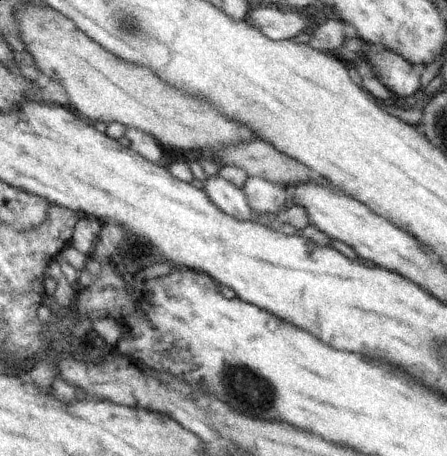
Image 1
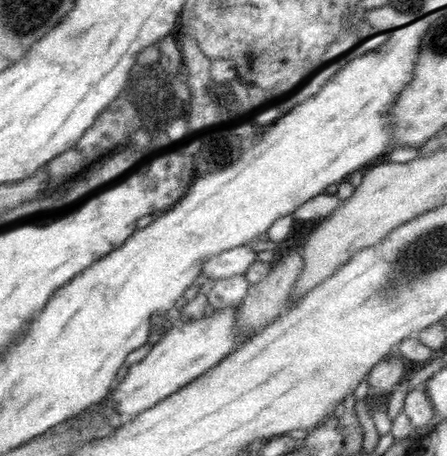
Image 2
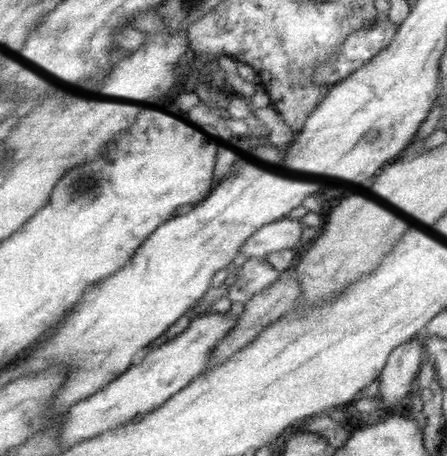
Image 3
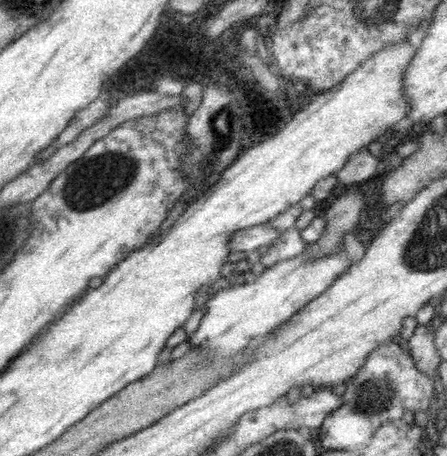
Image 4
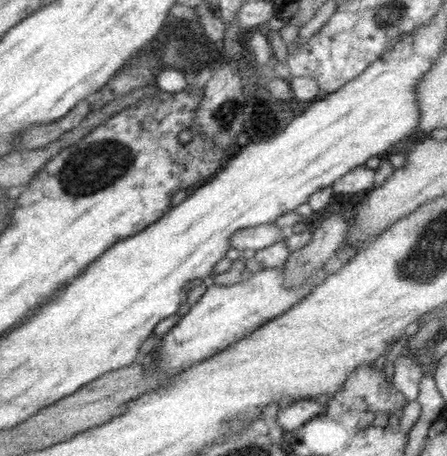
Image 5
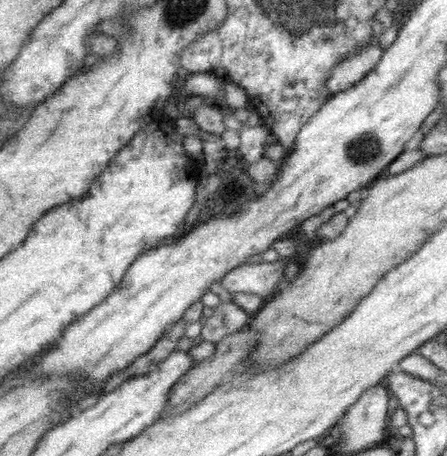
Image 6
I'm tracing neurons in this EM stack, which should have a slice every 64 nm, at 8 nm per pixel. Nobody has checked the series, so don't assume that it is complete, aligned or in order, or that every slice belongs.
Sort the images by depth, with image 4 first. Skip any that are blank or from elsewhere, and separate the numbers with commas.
4, 5, 2, 1, 3, 6

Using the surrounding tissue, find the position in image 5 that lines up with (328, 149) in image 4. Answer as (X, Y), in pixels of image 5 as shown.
(327, 156)

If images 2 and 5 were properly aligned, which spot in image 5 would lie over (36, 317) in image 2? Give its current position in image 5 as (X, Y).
(72, 283)

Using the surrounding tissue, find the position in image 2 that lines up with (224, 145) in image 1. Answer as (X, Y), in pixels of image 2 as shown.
(286, 281)

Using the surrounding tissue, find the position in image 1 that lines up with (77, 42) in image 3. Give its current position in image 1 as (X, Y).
(89, 449)

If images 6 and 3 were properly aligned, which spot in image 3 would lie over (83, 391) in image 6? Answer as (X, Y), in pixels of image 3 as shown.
(108, 363)

